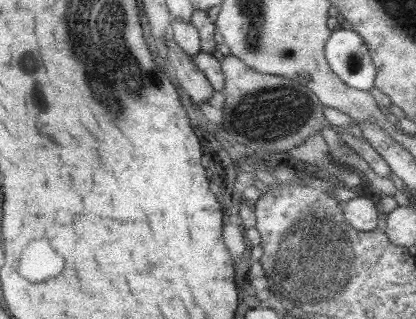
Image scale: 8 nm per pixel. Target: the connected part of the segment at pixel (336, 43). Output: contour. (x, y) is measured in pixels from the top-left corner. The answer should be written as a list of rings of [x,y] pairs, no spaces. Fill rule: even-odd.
[[[334,28],[326,40],[324,57],[331,72],[347,86],[364,91],[374,86],[376,68],[364,40],[353,30]]]

